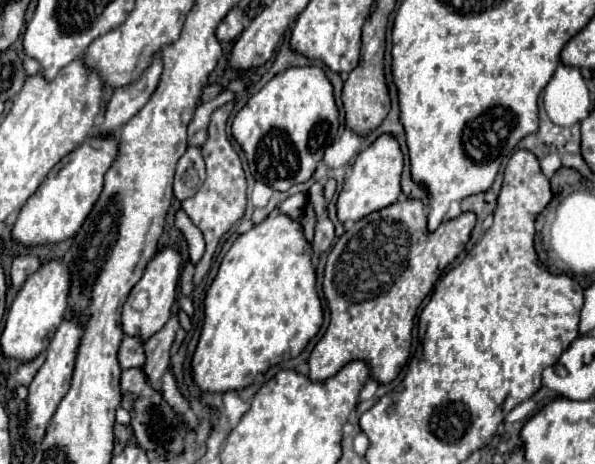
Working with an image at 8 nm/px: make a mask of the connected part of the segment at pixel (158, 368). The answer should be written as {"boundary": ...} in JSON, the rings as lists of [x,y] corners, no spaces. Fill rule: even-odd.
{"boundary":[[[172,314],[170,320],[166,322],[166,326],[156,332],[146,344],[144,344],[144,352],[146,352],[146,362],[142,366],[142,372],[146,374],[146,382],[150,382],[150,386],[154,386],[154,390],[162,390],[162,376],[168,370],[170,364],[170,346],[174,342],[176,330],[178,330],[178,316]]]}

